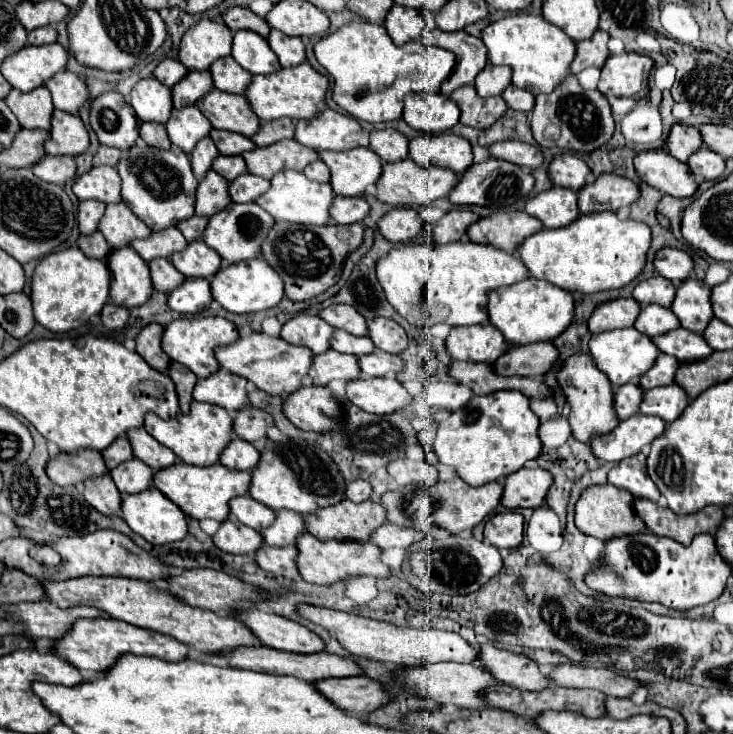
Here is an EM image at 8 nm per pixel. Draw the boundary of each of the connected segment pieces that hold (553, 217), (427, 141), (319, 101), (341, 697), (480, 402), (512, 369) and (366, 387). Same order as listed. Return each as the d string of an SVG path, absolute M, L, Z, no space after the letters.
M554 187L532 197L526 203L526 213L540 219L546 229L560 229L580 217L578 197L572 189Z
M454 133L414 137L410 157L422 167L444 167L454 173L464 173L474 163L472 145Z
M302 63L298 67L280 69L278 73L272 75L256 75L248 85L244 97L250 101L254 113L262 121L272 121L282 117L314 119L314 115L318 115L320 109L324 107L328 89L330 89L330 81L324 75L320 75L316 69L312 69L310 63Z
M364 675L342 679L320 679L314 681L314 689L320 691L326 699L330 699L344 713L356 717L374 711L388 701L388 695L382 689L382 685Z
M496 391L484 397L476 395L474 399L470 399L466 409L454 411L446 421L438 423L434 441L424 447L432 457L436 457L438 463L454 467L462 481L466 481L472 487L480 487L484 483L498 481L498 477L508 477L514 471L520 471L526 461L532 461L540 455L542 441L538 437L538 427L540 419L530 409L530 399L526 395L522 395L520 391Z
M532 343L524 347L510 347L496 363L494 371L498 375L526 375L526 377L542 377L548 373L558 361L558 349L548 343Z
M388 377L350 381L346 395L356 407L376 415L396 413L412 403L412 395L408 395L404 385L398 379Z

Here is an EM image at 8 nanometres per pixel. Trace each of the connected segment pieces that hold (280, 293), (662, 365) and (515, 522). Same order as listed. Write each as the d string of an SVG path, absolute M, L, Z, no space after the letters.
M264 257L252 259L248 263L236 263L236 265L224 265L210 281L212 297L232 313L260 313L266 309L276 307L284 299L284 281L268 263L264 263Z
M662 353L656 359L656 365L640 377L640 387L642 389L652 389L652 387L672 385L674 377L676 377L676 367L680 367L680 363L672 355Z
M518 511L496 513L486 521L484 541L498 549L516 549L524 539L524 517Z

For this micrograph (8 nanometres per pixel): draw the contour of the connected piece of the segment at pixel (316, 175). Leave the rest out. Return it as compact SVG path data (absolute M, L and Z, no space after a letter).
M322 159L310 163L306 169L304 169L304 175L312 181L318 181L318 183L328 183L330 181L330 171L326 167L326 163Z

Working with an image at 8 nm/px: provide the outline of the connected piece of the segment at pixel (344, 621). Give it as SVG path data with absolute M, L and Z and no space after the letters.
M310 603L296 605L296 613L326 631L332 631L338 643L352 655L374 659L378 663L386 665L432 665L440 661L456 661L456 663L474 663L478 661L478 651L470 647L460 635L450 631L438 631L438 629L412 629L412 627L396 627L392 623L366 619L354 613L334 611L326 607L316 607Z

